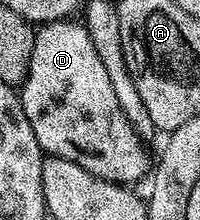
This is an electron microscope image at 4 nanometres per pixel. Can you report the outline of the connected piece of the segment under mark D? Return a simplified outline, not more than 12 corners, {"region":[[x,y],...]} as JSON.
{"region":[[84,24],[33,35],[42,154],[128,186],[151,159]]}

